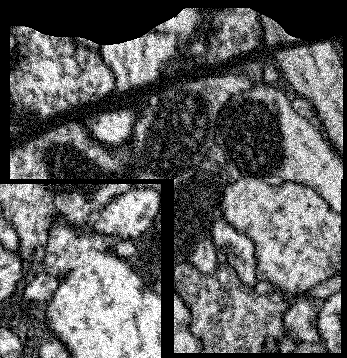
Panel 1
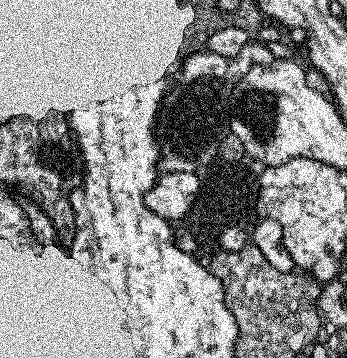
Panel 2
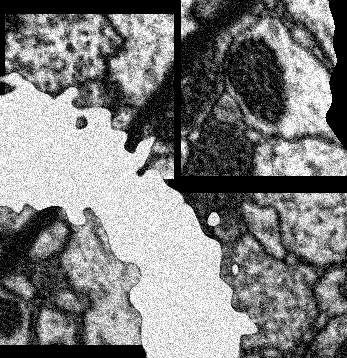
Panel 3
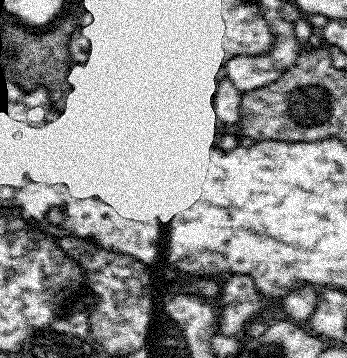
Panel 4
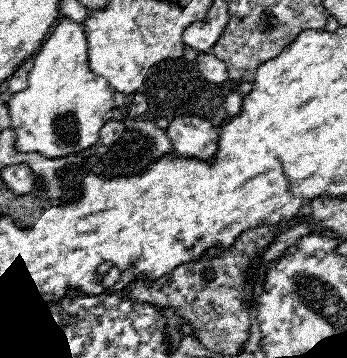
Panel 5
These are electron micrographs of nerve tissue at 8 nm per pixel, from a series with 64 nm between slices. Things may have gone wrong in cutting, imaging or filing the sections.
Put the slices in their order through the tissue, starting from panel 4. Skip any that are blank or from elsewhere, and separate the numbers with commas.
4, 5, 2, 3, 1

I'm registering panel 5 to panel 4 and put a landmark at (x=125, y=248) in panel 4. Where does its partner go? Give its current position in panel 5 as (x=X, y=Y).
(x=177, y=262)

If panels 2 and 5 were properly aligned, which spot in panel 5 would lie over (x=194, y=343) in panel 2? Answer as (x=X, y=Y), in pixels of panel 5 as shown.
(x=328, y=70)

